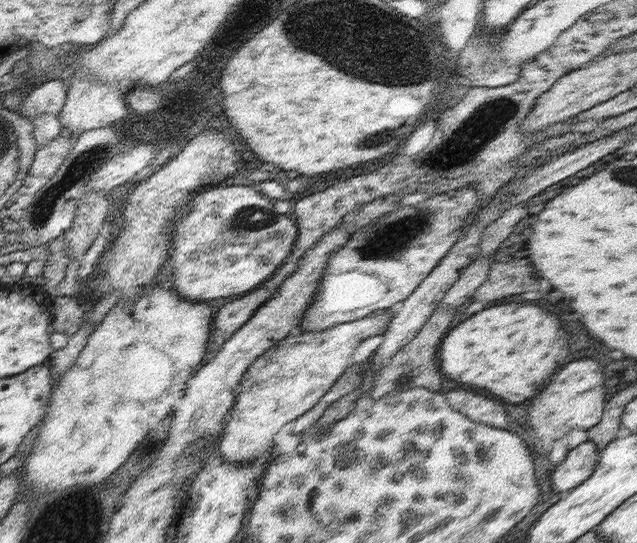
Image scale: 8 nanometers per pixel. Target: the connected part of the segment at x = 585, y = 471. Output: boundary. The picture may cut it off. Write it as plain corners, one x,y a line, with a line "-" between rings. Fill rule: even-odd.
590,440
583,442
580,446
568,451
564,462
561,462
555,467
555,470
552,471
552,475
550,475
550,480
546,482
550,482
550,484
554,486
554,490
558,490
558,492
562,492
562,490
572,490
579,484
581,485
585,480
590,479
590,476
594,475
594,470
597,467
600,457
600,450
594,442

